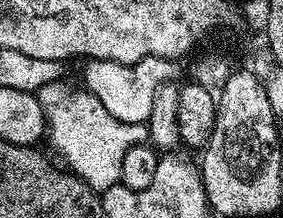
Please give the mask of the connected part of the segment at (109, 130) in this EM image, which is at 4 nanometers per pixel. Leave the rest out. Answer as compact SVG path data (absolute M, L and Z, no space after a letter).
M49 86L38 93L44 108L47 135L50 140L52 136L53 146L64 155L63 163L97 194L102 194L110 186L121 183L122 158L133 145L148 140L149 129L142 124L127 124L114 118L114 114L86 90L60 93L58 89Z

